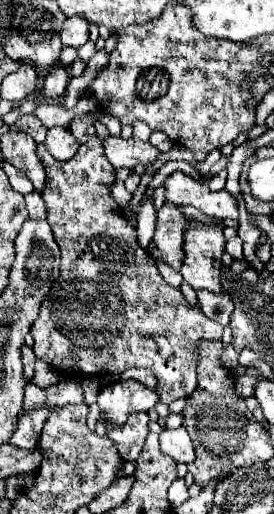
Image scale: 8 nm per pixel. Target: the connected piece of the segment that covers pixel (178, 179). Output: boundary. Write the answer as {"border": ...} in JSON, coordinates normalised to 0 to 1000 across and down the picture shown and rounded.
{"border":[[[668,335],[617,339],[609,350],[595,354],[595,366],[602,366],[602,393],[646,401],[704,401],[792,428],[865,424],[858,385],[828,370],[777,374],[763,370],[755,358],[734,358]]]}

